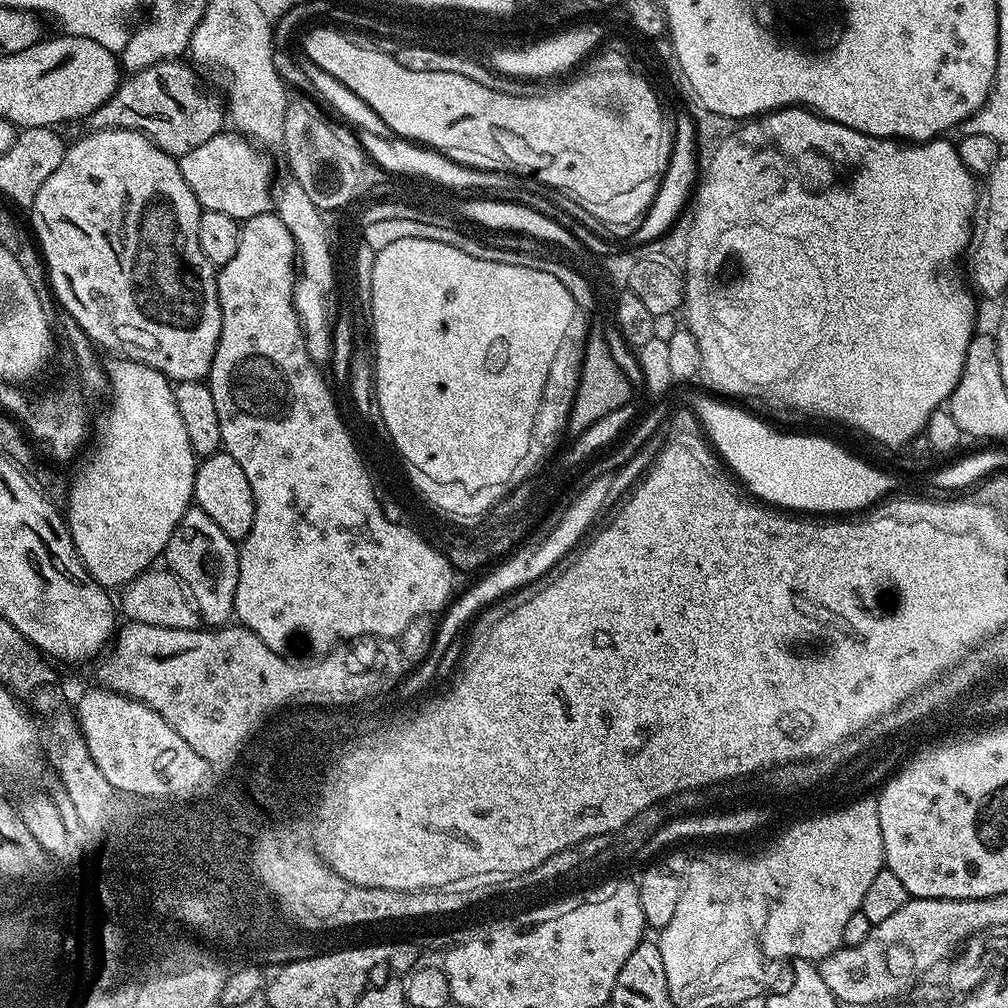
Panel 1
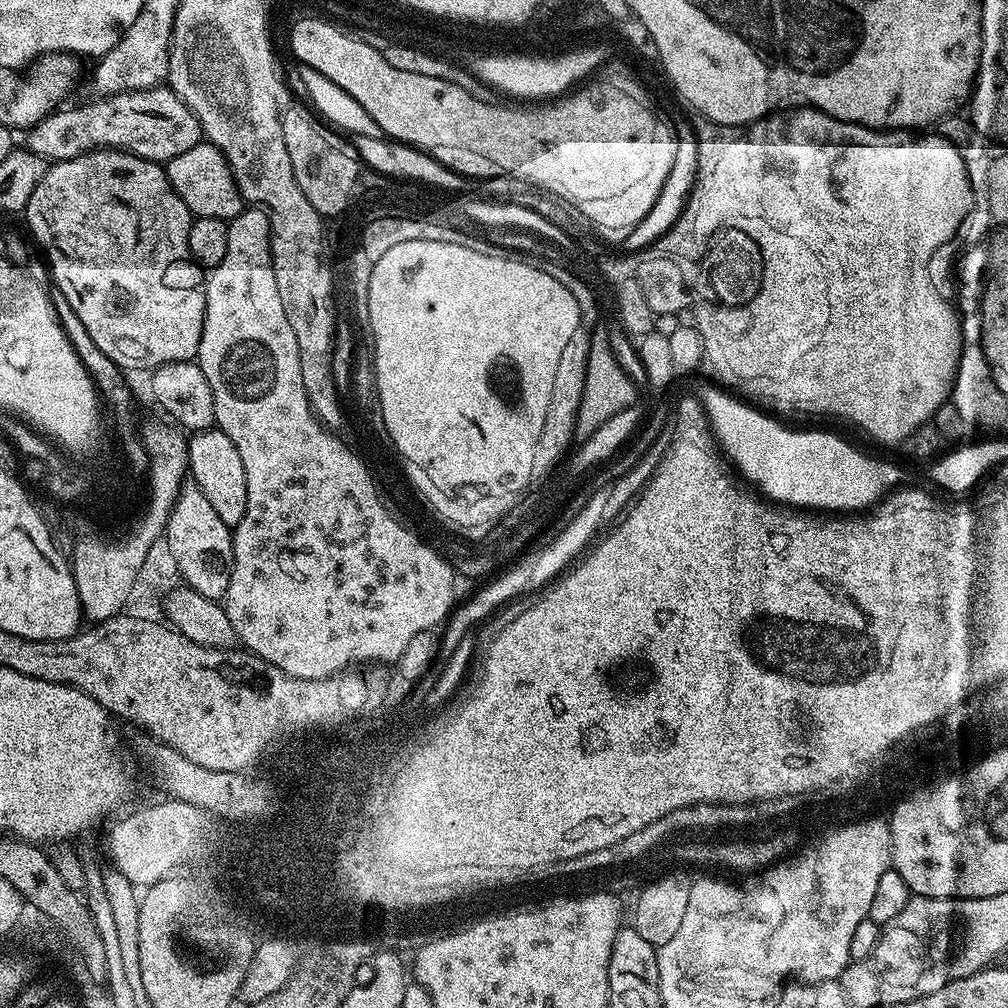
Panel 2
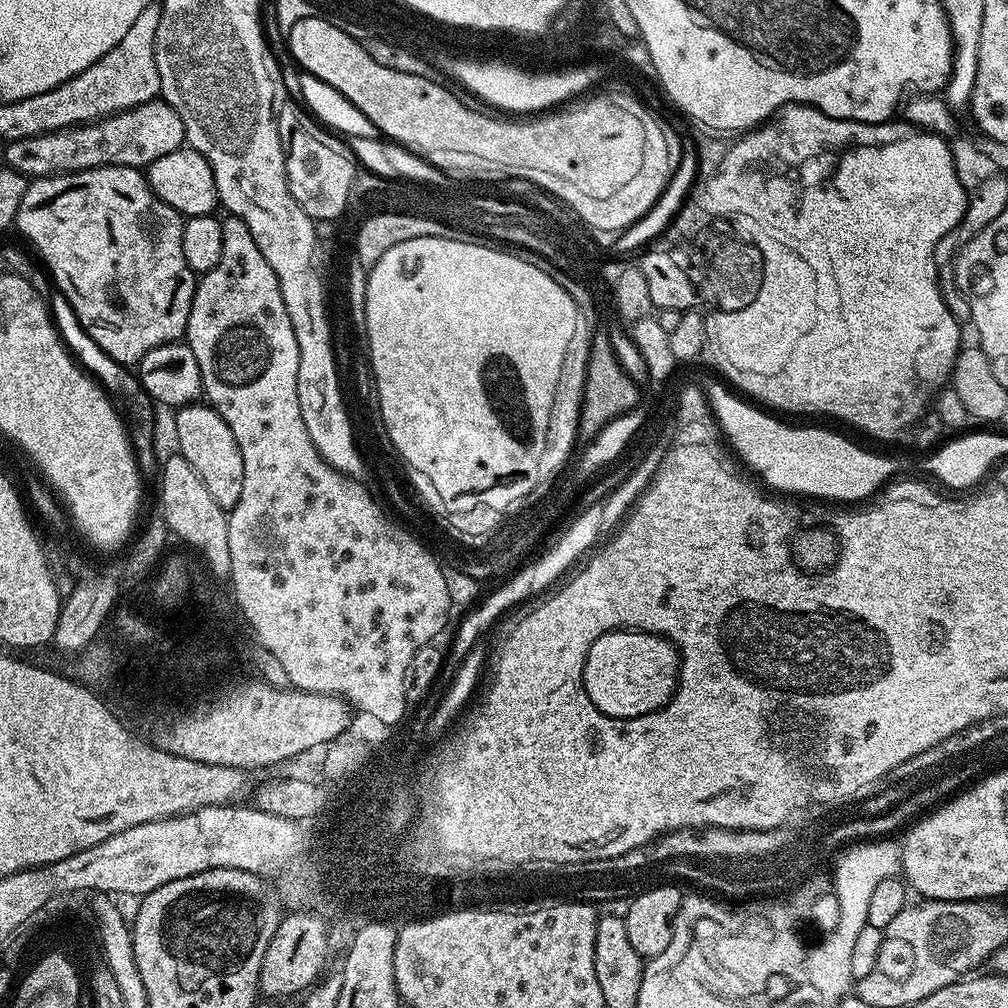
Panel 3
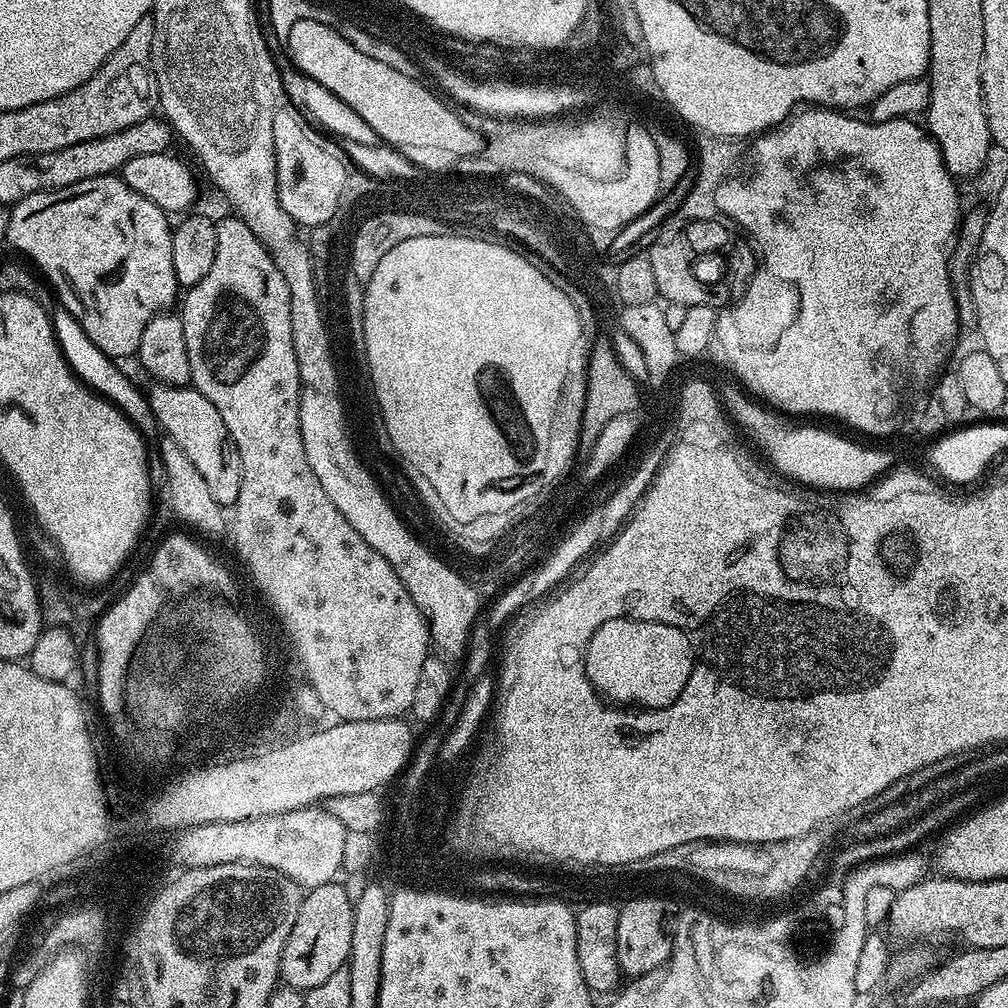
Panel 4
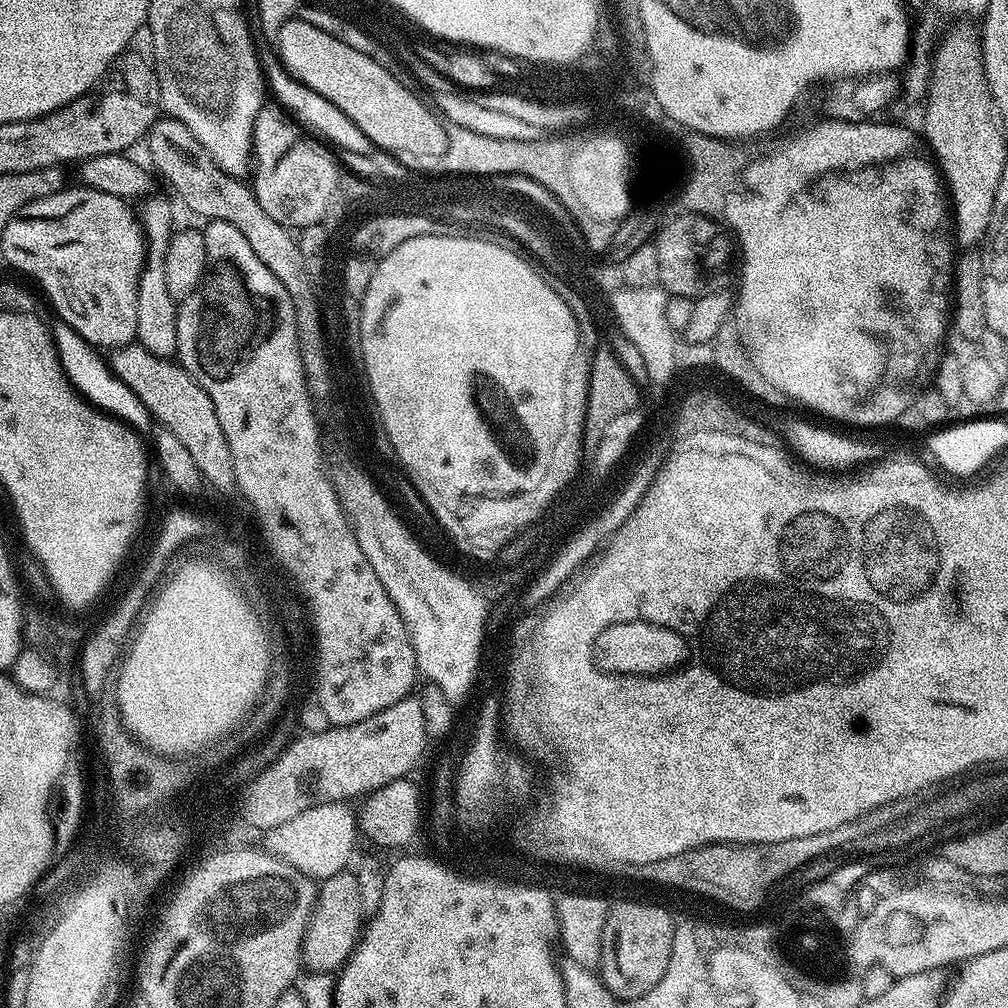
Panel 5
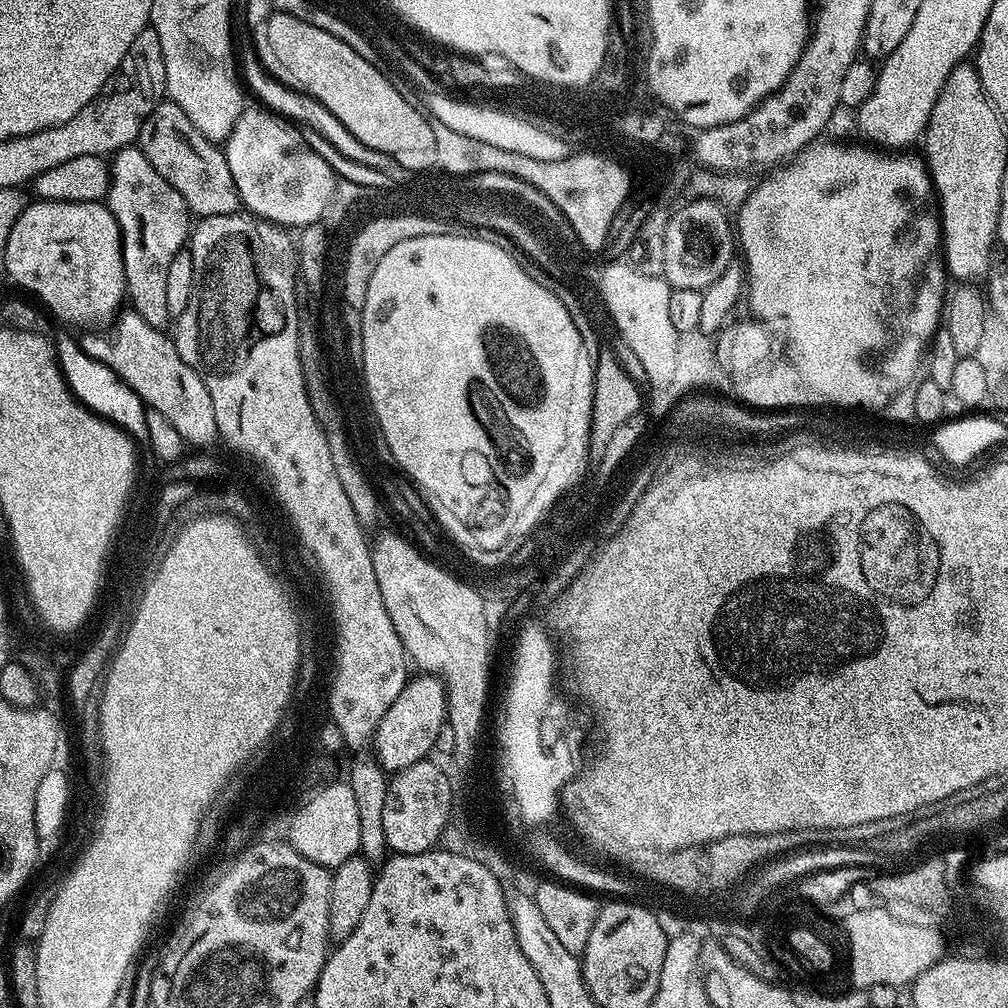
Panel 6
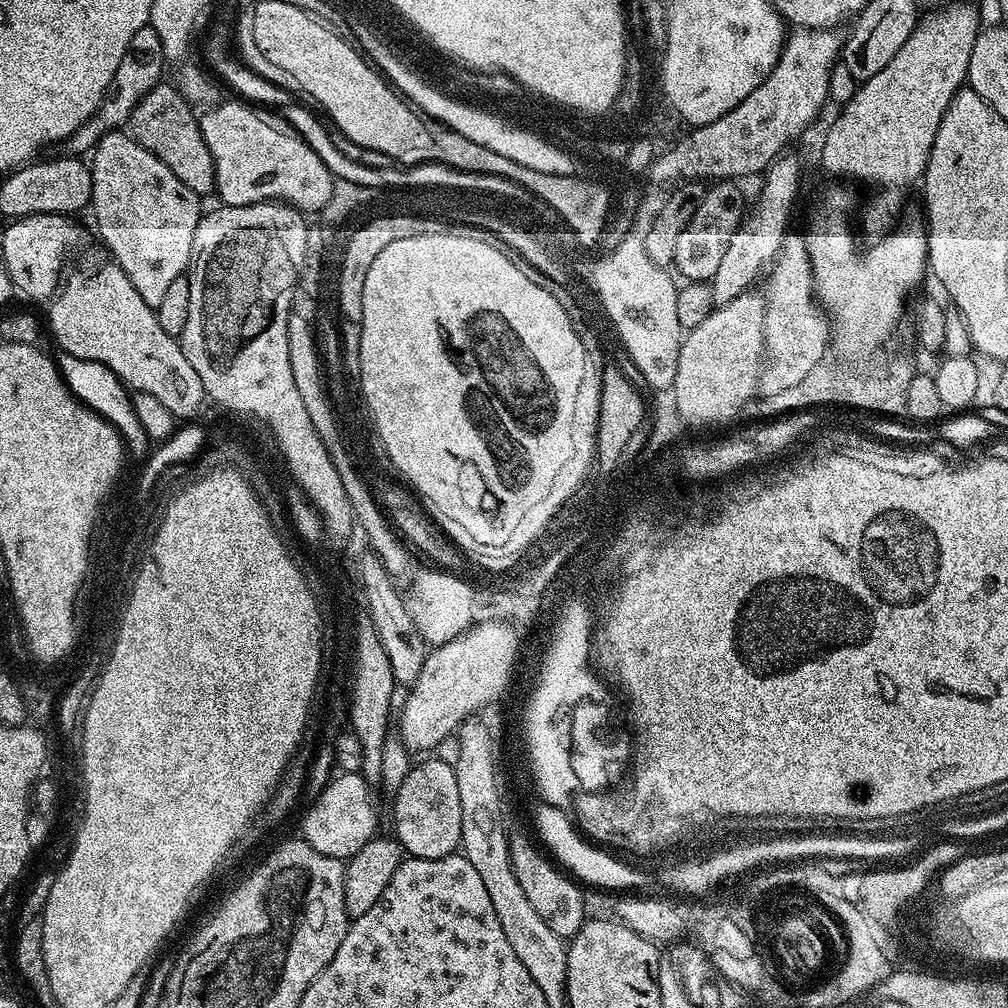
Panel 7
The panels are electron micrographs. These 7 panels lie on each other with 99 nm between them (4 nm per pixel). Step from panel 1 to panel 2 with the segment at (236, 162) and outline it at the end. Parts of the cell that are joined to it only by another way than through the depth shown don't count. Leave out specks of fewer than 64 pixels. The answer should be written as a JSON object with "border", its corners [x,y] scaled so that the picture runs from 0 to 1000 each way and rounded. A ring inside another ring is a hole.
{"border":[[[199,141],[177,153],[177,157],[166,160],[165,170],[169,185],[173,185],[181,200],[185,200],[191,215],[207,214],[225,220],[241,210],[244,205],[244,199],[230,175],[226,158],[211,143]]]}

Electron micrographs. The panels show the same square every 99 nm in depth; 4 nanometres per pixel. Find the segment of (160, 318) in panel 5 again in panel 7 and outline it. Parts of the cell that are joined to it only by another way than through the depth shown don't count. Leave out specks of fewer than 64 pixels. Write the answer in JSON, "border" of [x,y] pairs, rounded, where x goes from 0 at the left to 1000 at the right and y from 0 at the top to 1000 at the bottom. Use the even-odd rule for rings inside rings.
{"border":[[[112,129],[106,131],[89,152],[91,169],[91,200],[89,211],[95,217],[95,226],[108,246],[110,257],[129,276],[133,288],[141,295],[145,304],[155,306],[169,288],[173,276],[184,273],[190,261],[192,248],[192,228],[200,213],[199,195],[181,185],[181,181],[165,166],[165,161],[157,161],[145,145],[141,145],[126,130]]]}

